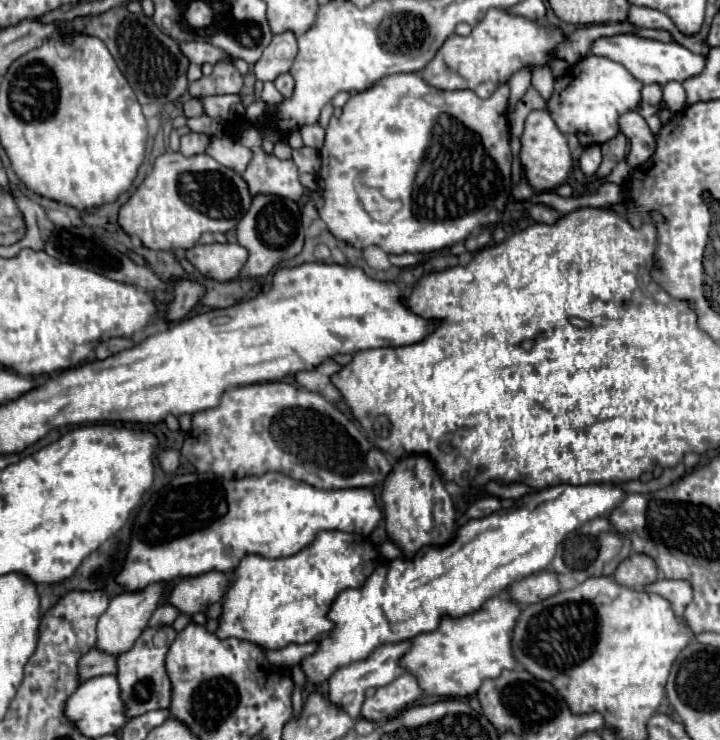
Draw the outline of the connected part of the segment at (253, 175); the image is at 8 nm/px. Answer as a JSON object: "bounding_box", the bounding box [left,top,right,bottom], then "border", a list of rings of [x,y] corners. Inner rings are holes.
{"bounding_box":[243,154,303,202],"border":[[[253,154],[243,178],[251,188],[251,196],[263,192],[285,196],[297,202],[303,194],[299,172],[293,160],[257,160],[257,154]]]}

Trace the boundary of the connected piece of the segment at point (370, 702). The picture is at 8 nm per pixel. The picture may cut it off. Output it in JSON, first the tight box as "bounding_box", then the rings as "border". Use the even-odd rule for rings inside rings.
{"bounding_box":[361,672,423,722],"border":[[[405,672],[403,676],[399,676],[399,680],[393,680],[391,684],[379,688],[375,696],[367,698],[363,704],[361,716],[373,722],[387,720],[399,710],[403,710],[405,706],[413,704],[419,696],[423,696],[421,686],[417,684],[413,674]]]}

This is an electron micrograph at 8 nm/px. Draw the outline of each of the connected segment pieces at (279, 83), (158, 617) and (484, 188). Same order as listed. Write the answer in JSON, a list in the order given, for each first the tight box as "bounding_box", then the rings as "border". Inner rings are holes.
[{"bounding_box":[275,74,295,98],"border":[[[281,74],[275,80],[275,88],[279,88],[279,92],[283,94],[283,98],[289,98],[293,94],[293,86],[295,86],[295,82],[293,82],[291,74]]]},{"bounding_box":[149,604,181,626],"border":[[[161,604],[155,612],[153,612],[153,616],[151,616],[151,622],[149,622],[149,626],[163,626],[163,624],[173,624],[175,622],[175,618],[179,616],[181,612],[173,606],[173,604]]]},{"bounding_box":[317,72,513,254],"border":[[[419,72],[385,76],[375,86],[355,92],[343,106],[343,114],[331,118],[321,148],[321,170],[317,174],[317,184],[325,200],[319,208],[321,220],[327,220],[327,228],[339,240],[361,250],[375,244],[387,254],[435,252],[465,240],[475,230],[499,222],[511,196],[513,156],[509,148],[507,104],[507,84],[499,86],[493,96],[479,98],[471,90],[439,90],[427,84]],[[361,172],[363,184],[379,188],[387,200],[401,202],[401,208],[389,220],[373,218],[359,200],[355,178]]]}]

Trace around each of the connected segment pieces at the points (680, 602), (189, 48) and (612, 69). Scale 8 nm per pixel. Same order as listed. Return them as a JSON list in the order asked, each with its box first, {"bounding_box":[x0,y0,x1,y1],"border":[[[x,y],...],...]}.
[{"bounding_box":[647,580,693,616],"border":[[[657,580],[655,584],[647,586],[647,590],[659,596],[667,596],[667,600],[671,600],[671,606],[675,608],[675,614],[679,616],[693,600],[693,590],[687,580]]]},{"bounding_box":[179,42,225,64],"border":[[[181,42],[179,48],[189,58],[189,62],[193,62],[193,64],[203,64],[203,62],[215,64],[225,56],[223,50],[219,50],[207,42]]]},{"bounding_box":[547,54,643,144],"border":[[[591,54],[573,64],[573,68],[557,80],[555,92],[547,104],[563,134],[577,134],[583,144],[603,144],[619,132],[619,118],[625,112],[637,110],[641,102],[641,88],[643,82],[633,78],[623,64]]]}]

